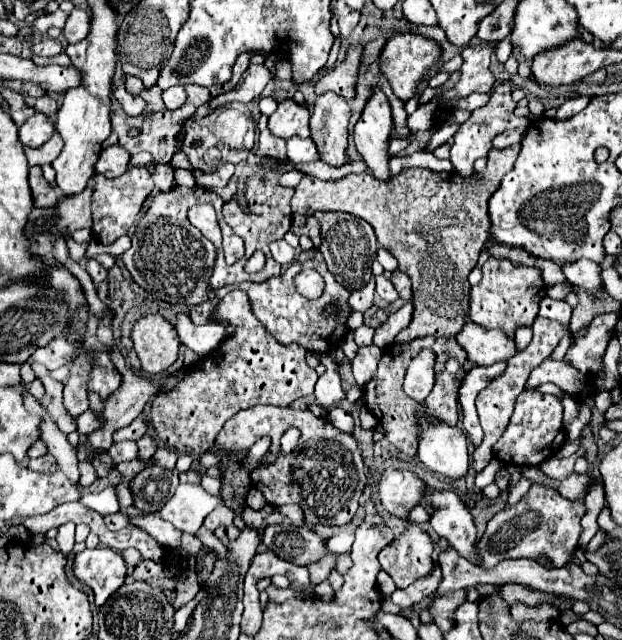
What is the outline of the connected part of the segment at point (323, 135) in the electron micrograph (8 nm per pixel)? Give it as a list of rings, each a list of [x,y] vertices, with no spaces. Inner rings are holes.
[[[329,91],[317,97],[311,115],[311,137],[317,143],[321,159],[329,165],[343,165],[349,117],[347,99]]]

